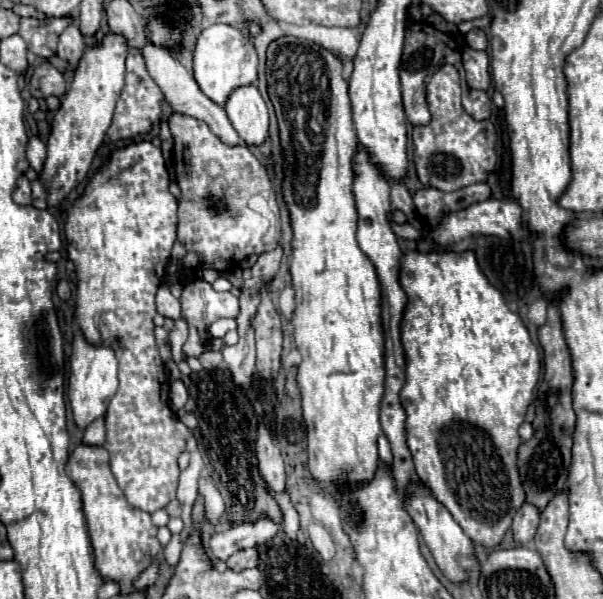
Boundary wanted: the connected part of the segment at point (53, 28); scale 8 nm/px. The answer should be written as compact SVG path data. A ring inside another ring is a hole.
M61 16L61 18L21 18L19 22L19 36L25 38L27 48L41 58L49 58L57 52L57 40L59 34L73 24L75 20L71 16Z

